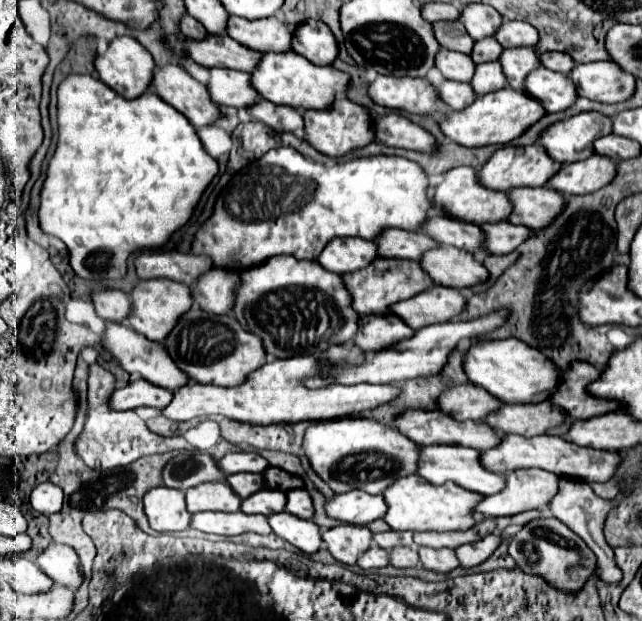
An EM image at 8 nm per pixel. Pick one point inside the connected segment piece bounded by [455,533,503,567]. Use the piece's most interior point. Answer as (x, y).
(470, 555)

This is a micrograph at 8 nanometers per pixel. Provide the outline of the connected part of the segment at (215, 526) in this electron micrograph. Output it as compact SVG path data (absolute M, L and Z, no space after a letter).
M243 511L235 513L195 513L191 527L203 531L203 533L215 533L215 535L241 535L241 533L259 533L269 535L273 529L269 527L269 521L265 515L247 515Z

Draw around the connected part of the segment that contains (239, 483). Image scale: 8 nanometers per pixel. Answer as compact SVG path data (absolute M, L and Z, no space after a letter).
M235 473L235 475L229 475L227 481L241 499L251 497L251 493L265 489L263 473Z

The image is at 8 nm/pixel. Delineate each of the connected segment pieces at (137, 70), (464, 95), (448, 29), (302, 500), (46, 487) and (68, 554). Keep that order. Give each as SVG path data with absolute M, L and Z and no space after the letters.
M117 37L111 41L107 53L103 53L95 59L95 69L101 77L101 81L105 85L109 85L113 91L123 95L125 99L135 99L135 97L141 97L151 87L155 61L153 61L151 53L133 37Z
M445 81L443 85L437 87L439 97L455 111L465 109L467 105L471 105L471 101L475 99L475 91L471 89L469 83L457 83L457 81Z
M461 21L433 23L433 31L435 31L435 37L437 37L439 45L445 47L445 49L469 55L473 45L475 45L475 39L467 33L467 29L463 27Z
M293 489L287 493L287 505L285 511L301 517L301 519L313 519L315 509L313 509L313 499L305 489Z
M45 481L33 489L31 505L35 511L39 511L43 515L57 513L63 505L63 491L57 485L53 485L51 481Z
M51 543L49 549L45 549L37 557L37 565L47 573L55 583L69 587L77 591L83 583L83 573L79 565L79 557L71 547Z

